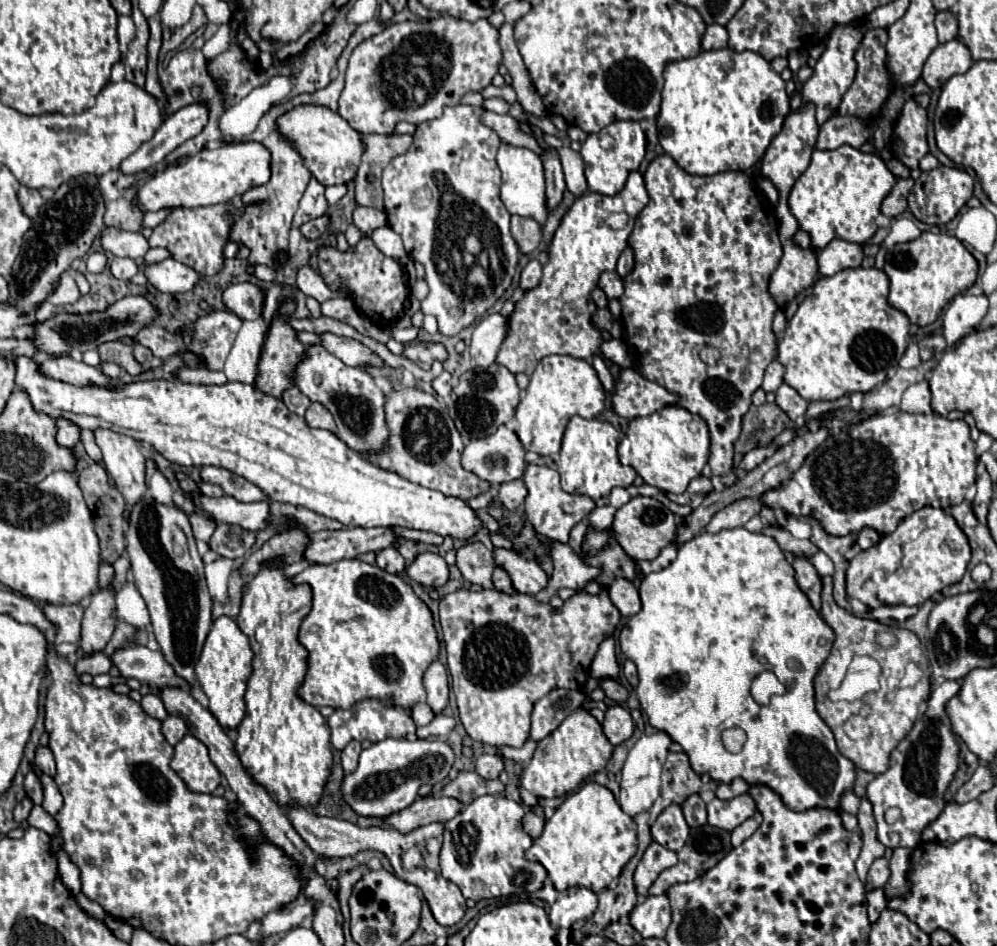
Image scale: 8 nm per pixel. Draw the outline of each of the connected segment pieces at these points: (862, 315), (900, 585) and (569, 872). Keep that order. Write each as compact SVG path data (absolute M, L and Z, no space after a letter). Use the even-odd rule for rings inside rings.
M843 269L831 277L821 277L813 293L807 295L777 347L777 359L785 365L785 383L807 401L835 401L845 393L867 393L893 373L909 343L909 319L903 311L887 303L889 277L881 269Z
M923 507L911 513L909 517L905 517L893 533L883 535L879 543L861 551L857 557L849 561L849 569L845 573L847 575L847 585L845 585L847 597L859 599L867 603L869 607L879 607L879 605L915 605L917 607L923 601L927 601L931 595L939 593L945 585L959 581L967 569L969 557L971 557L969 541L965 533L961 531L961 527L955 523L955 519L943 509Z
M585 783L577 793L567 797L555 815L547 819L543 833L525 853L529 861L539 861L557 891L567 887L587 887L599 893L629 863L637 851L635 821L623 813L613 793L599 783Z

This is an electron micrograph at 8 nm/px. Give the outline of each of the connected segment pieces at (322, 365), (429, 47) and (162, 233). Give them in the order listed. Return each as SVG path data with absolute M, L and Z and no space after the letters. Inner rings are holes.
M311 345L307 349L307 359L303 359L297 367L295 385L311 401L323 403L333 413L337 423L337 437L345 441L355 453L363 455L363 451L383 451L383 443L387 443L383 403L387 399L365 367L347 367L325 347Z
M441 15L425 23L393 23L383 33L365 39L359 47L355 47L345 73L345 89L339 99L339 115L361 133L381 135L391 133L399 121L419 125L425 119L435 119L443 105L457 105L465 93L483 91L491 83L503 57L497 37L497 29L491 27L487 19L469 23L451 15ZM409 67L431 69L431 77L437 81L437 89L427 95L423 103L417 103L413 95L407 95L409 89L401 81L405 79Z
M219 203L215 207L181 207L175 209L165 223L153 229L149 237L151 247L165 247L171 251L173 259L189 265L199 275L215 275L223 267L223 245L227 245L229 229L241 215L235 203Z

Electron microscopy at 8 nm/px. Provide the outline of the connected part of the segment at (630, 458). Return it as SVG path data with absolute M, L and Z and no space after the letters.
M663 407L661 411L655 411L653 415L645 415L645 417L635 417L621 439L618 446L619 461L622 465L631 466L647 485L653 485L665 493L683 493L689 485L691 479L699 477L707 459L709 459L709 429L707 423L683 409L683 407Z

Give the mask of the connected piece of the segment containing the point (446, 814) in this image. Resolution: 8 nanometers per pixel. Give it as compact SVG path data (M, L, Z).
M429 795L429 797L417 799L411 807L407 807L403 811L397 811L395 815L383 817L383 823L387 827L393 827L393 829L401 831L401 833L409 833L417 827L435 823L435 821L445 823L445 821L453 819L461 809L463 809L463 805L457 799Z

